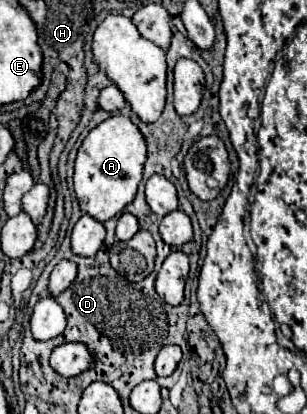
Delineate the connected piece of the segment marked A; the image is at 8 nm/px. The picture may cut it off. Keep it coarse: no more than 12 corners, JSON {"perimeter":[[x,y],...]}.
{"perimeter":[[125,116],[83,140],[75,196],[105,222],[133,202],[147,146]]}

